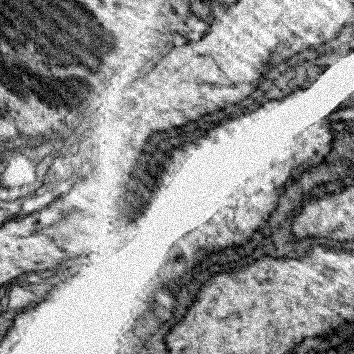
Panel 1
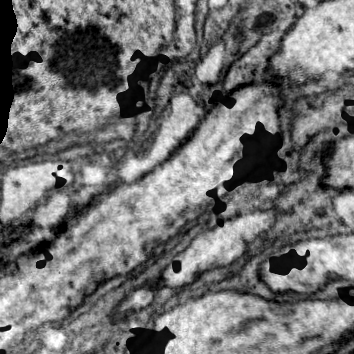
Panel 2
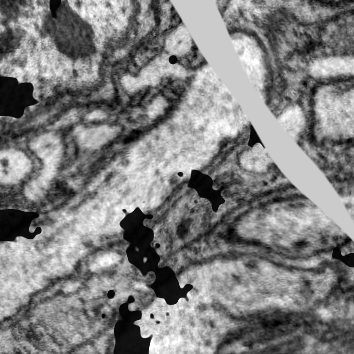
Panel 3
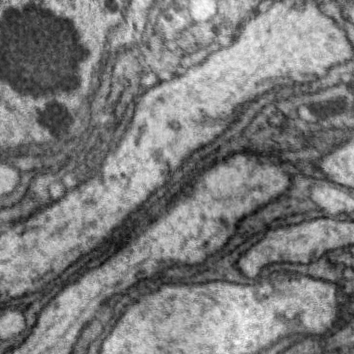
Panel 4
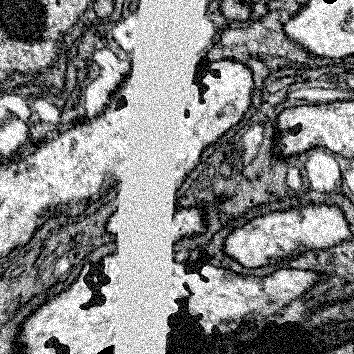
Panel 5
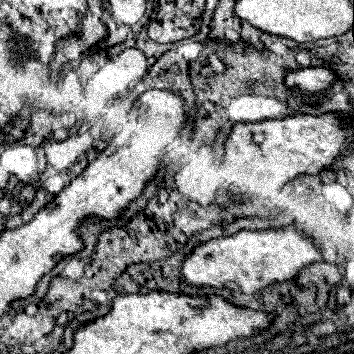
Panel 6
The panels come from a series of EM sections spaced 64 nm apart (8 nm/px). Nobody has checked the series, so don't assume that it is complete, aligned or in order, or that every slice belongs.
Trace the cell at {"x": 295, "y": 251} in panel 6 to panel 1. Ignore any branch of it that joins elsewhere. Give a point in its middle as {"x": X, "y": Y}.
{"x": 342, "y": 218}

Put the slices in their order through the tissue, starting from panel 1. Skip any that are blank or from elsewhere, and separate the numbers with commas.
1, 4, 2, 5, 3, 6

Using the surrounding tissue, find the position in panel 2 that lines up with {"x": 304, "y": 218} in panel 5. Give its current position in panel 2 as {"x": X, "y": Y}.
{"x": 331, "y": 250}

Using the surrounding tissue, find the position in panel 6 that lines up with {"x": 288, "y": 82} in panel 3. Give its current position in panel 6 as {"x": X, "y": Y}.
{"x": 212, "y": 119}

